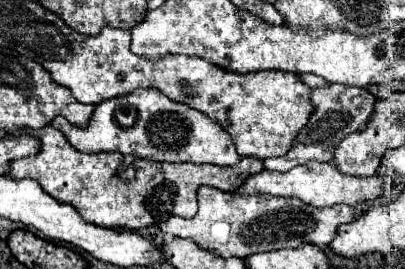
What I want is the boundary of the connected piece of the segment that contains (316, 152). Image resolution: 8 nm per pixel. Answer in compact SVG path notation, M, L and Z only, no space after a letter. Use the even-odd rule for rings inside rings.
M329 83L329 87L325 87L325 89L313 89L311 101L315 105L315 111L313 111L309 123L305 125L305 129L299 133L293 149L285 157L265 159L263 161L265 169L289 171L295 165L303 165L307 161L333 161L333 151L339 145L339 141L343 137L347 137L349 133L361 131L367 125L367 121L373 113L375 97L361 87L345 87L345 85Z

